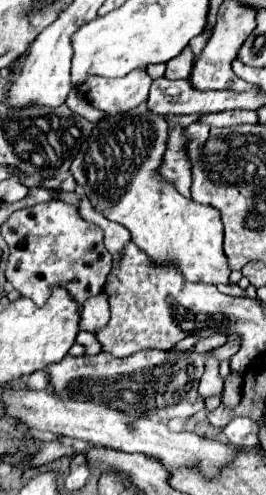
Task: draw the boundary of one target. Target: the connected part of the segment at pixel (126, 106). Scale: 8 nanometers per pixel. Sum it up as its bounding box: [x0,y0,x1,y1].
[80,70,150,114]

